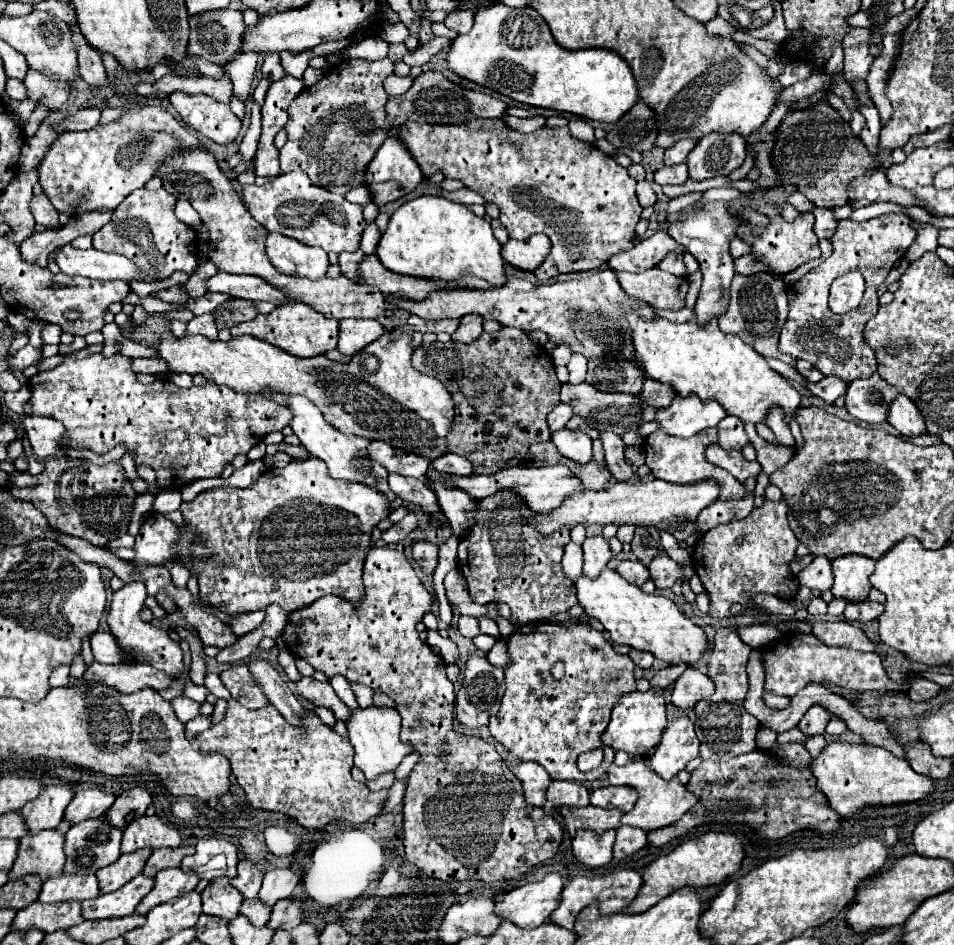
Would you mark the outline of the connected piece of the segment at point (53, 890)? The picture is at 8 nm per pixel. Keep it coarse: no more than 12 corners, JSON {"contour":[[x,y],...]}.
{"contour":[[96,875],[46,879],[38,901],[60,903],[100,895]]}

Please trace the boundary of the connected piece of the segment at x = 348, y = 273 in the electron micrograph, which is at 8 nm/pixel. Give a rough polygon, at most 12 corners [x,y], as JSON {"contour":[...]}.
{"contour":[[362,249],[340,253],[340,271],[358,279],[358,267],[368,255]]}

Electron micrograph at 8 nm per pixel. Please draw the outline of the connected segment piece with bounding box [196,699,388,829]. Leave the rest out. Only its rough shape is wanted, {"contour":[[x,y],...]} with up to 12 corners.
{"contour":[[230,699],[196,737],[256,809],[312,829],[380,815],[354,749],[312,709]]}

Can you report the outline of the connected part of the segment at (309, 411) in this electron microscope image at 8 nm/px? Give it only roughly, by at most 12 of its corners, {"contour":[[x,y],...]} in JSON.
{"contour":[[300,395],[286,397],[292,431],[336,479],[396,499],[370,439],[344,435]]}

